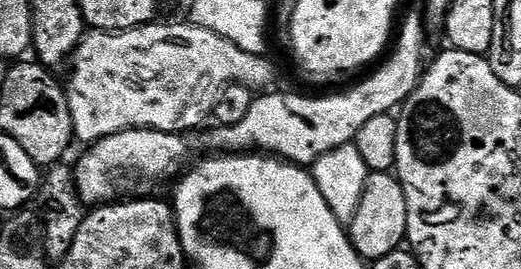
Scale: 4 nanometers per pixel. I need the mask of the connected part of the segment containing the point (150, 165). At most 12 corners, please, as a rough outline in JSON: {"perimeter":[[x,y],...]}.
{"perimeter":[[126,130],[74,163],[79,199],[114,203],[122,178],[170,183],[183,134]]}

